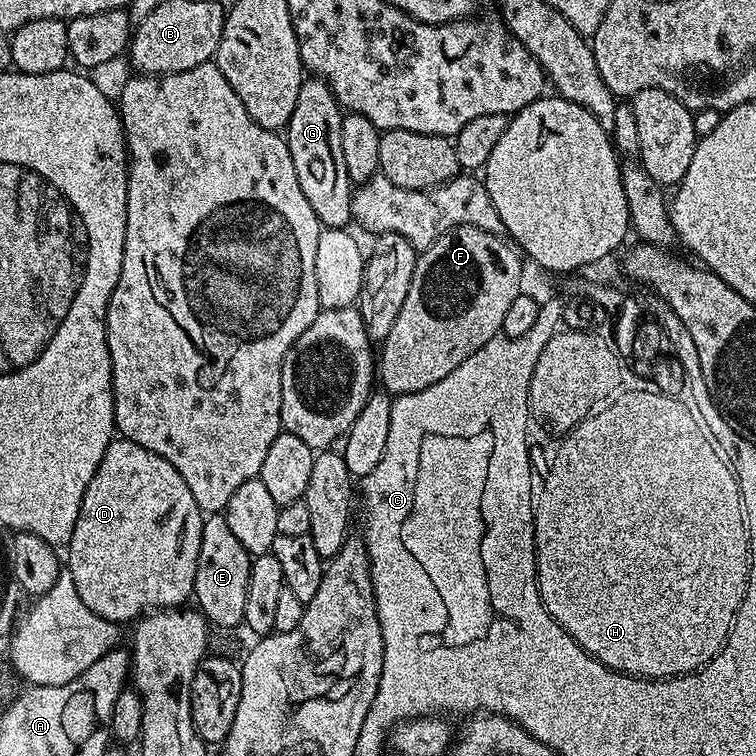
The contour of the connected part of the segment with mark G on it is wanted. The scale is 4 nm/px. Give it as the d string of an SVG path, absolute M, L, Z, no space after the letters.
M308 78L298 90L298 102L294 102L294 114L290 114L286 129L290 158L294 162L294 174L298 174L298 186L302 186L302 194L306 194L306 202L310 202L310 210L314 210L325 229L347 229L353 223L354 185L348 176L346 162L342 159L344 115L326 81Z

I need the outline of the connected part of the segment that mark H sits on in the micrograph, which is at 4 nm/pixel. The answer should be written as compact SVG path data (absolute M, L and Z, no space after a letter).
M653 390L644 396L627 396L624 391L624 400L620 400L620 404L616 404L616 408L608 408L608 412L604 412L604 416L596 416L596 420L589 420L588 424L584 424L584 428L580 428L580 432L572 432L572 440L568 440L568 444L564 444L564 448L560 448L560 456L556 456L556 465L547 466L545 473L544 489L541 492L539 489L534 500L532 521L534 522L534 546L536 547L536 585L548 613L572 635L574 642L578 642L578 646L585 648L595 660L602 661L614 672L624 672L628 676L639 676L646 680L666 680L699 673L704 665L711 662L724 649L724 643L728 641L728 635L732 633L732 624L736 621L736 611L742 606L748 585L749 554L748 525L744 518L744 503L740 500L740 487L736 481L736 475L732 473L727 460L720 455L715 444L712 443L695 411L681 400L666 396L660 390Z

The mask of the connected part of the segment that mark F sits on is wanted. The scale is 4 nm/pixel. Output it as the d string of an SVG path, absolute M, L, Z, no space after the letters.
M474 226L452 228L423 249L416 258L406 302L402 302L402 310L398 310L394 326L390 326L390 334L382 341L384 349L378 352L378 380L384 383L385 390L392 392L393 397L426 390L426 386L442 382L450 370L462 366L474 350L501 335L514 298L522 294L520 279L524 276L524 268L520 260L521 253L504 236L495 236Z

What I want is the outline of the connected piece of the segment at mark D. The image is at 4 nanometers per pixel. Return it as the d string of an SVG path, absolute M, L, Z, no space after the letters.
M113 438L110 446L106 446L106 454L102 454L102 462L98 462L98 470L94 470L94 478L90 478L90 486L86 486L86 494L78 510L78 522L74 522L72 537L66 546L66 570L74 578L74 586L78 586L78 598L82 598L82 602L86 602L86 606L90 606L94 614L117 626L123 625L123 620L135 622L150 612L187 605L194 590L194 570L198 570L198 546L202 546L204 517L205 513L201 512L198 502L194 502L194 494L190 494L190 486L182 482L182 474L178 474L178 470L174 470L174 466L170 466L166 458L129 440Z

